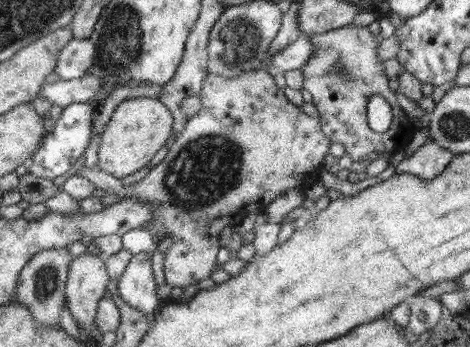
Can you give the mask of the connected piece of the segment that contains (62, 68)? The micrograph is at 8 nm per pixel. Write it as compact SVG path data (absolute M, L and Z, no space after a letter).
M73 37L57 55L54 72L63 80L73 80L90 74L94 67L95 46L89 39Z

